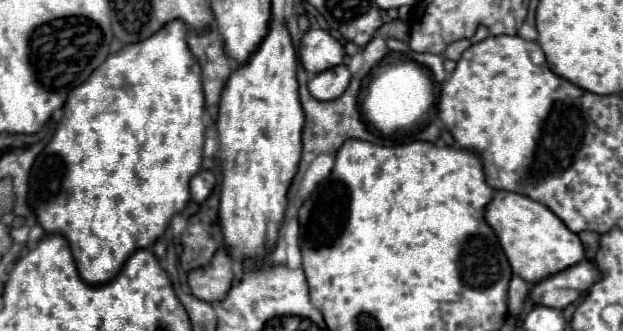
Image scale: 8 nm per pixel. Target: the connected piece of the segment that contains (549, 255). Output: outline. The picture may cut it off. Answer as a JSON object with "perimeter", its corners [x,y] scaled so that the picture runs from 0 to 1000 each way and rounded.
{"perimeter":[[[798,577],[778,631],[778,668],[798,704],[823,825],[839,837],[846,855],[865,855],[865,843],[878,843],[878,831],[891,831],[939,782],[929,710],[910,698],[910,680],[881,625],[859,613],[843,589]]]}

